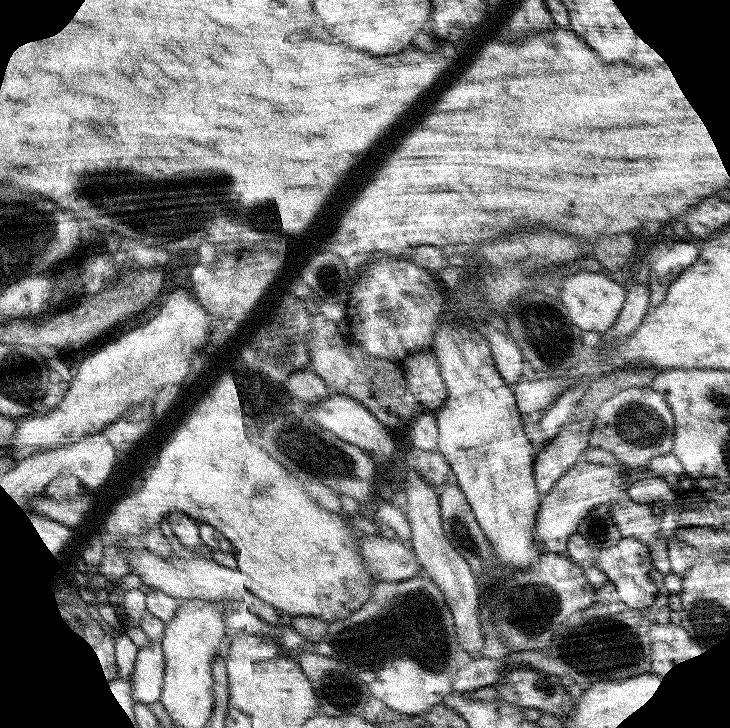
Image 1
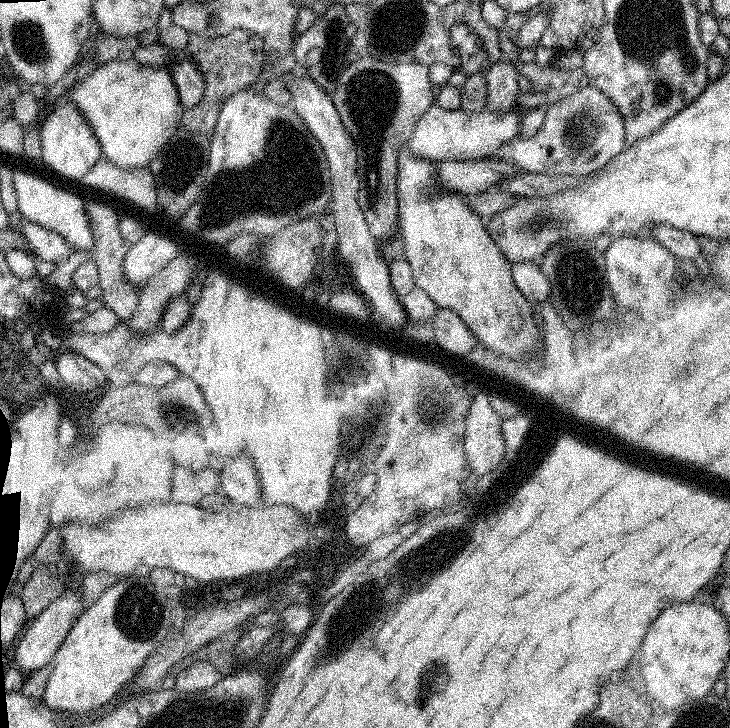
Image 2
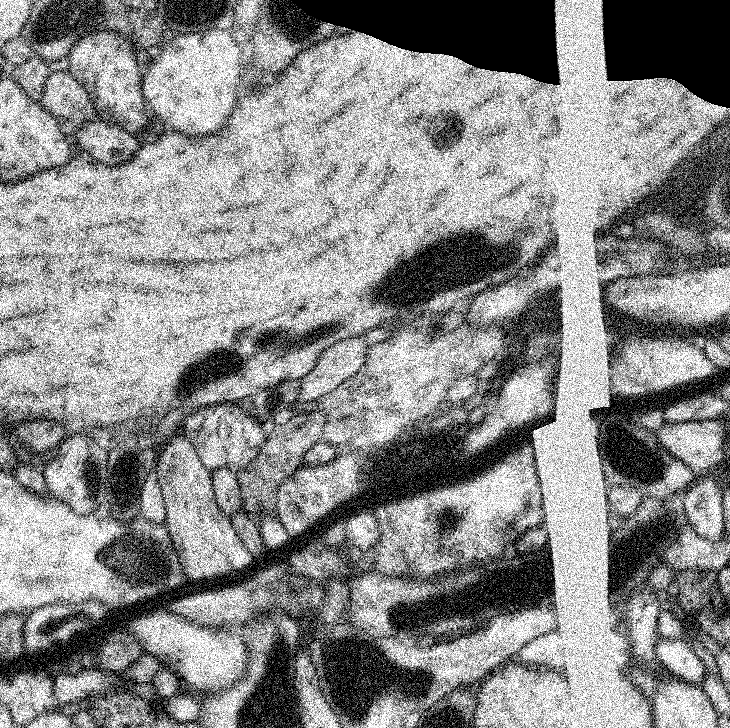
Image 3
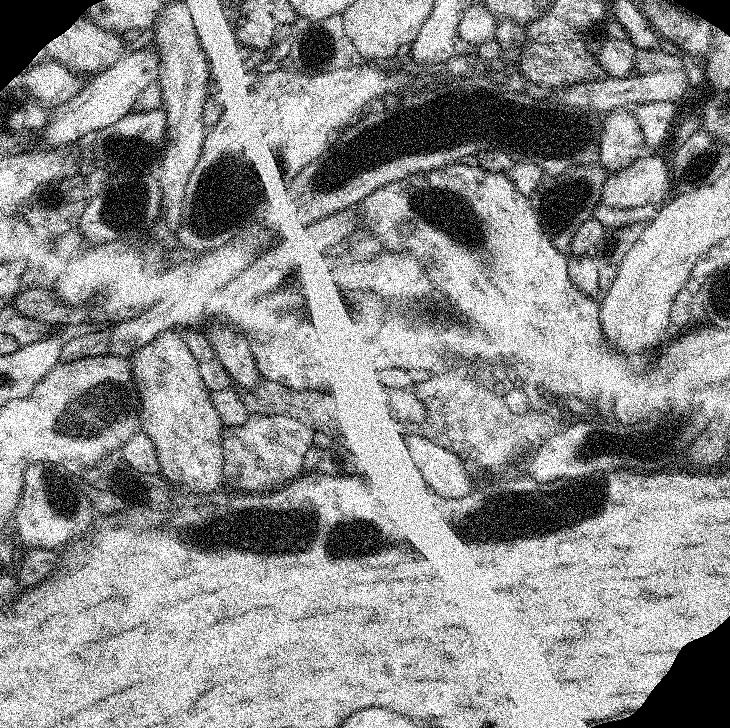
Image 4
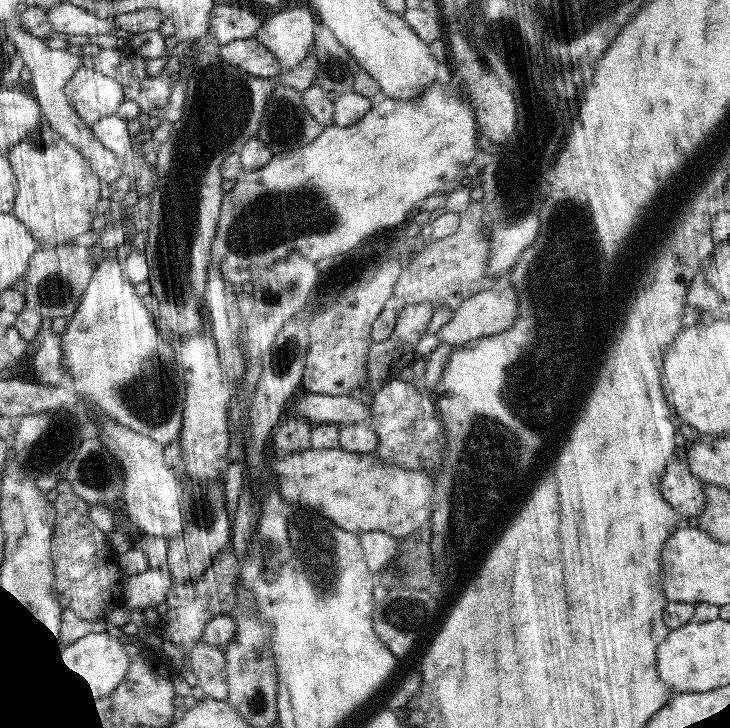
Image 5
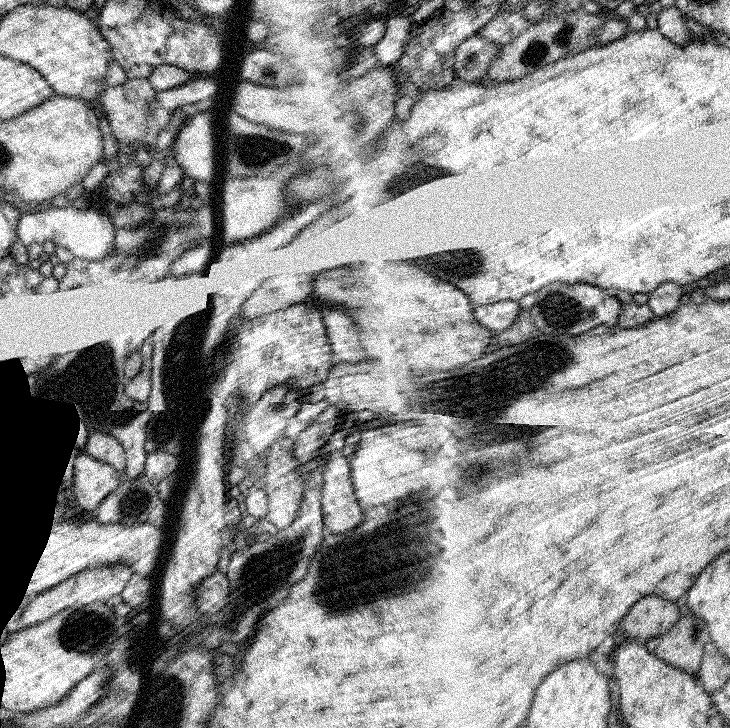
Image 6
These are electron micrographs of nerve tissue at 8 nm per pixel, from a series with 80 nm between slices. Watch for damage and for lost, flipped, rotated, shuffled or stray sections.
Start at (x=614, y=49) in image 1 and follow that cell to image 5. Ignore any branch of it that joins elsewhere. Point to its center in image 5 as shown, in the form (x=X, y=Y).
(x=700, y=658)

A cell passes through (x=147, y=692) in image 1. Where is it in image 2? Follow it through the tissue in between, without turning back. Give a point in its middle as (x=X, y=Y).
(x=49, y=246)

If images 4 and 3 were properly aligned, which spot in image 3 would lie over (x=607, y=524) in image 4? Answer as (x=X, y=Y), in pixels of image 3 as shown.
(x=477, y=220)

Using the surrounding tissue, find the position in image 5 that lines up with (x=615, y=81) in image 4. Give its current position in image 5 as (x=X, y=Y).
(x=178, y=56)

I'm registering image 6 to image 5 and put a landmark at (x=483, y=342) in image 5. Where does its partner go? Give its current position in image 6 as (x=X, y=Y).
(x=364, y=485)

